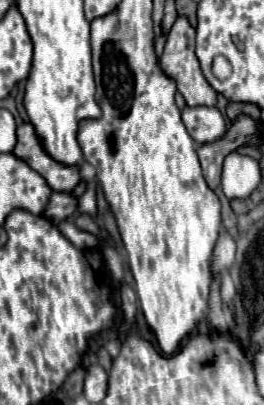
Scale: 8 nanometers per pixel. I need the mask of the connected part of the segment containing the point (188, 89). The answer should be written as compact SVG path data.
M177 17L169 35L167 35L167 43L165 43L165 51L161 55L161 67L163 71L173 77L177 81L177 91L185 97L189 107L195 105L215 105L217 103L217 93L213 91L213 87L207 83L207 79L201 73L199 67L199 59L195 55L195 29L191 27L187 17Z

